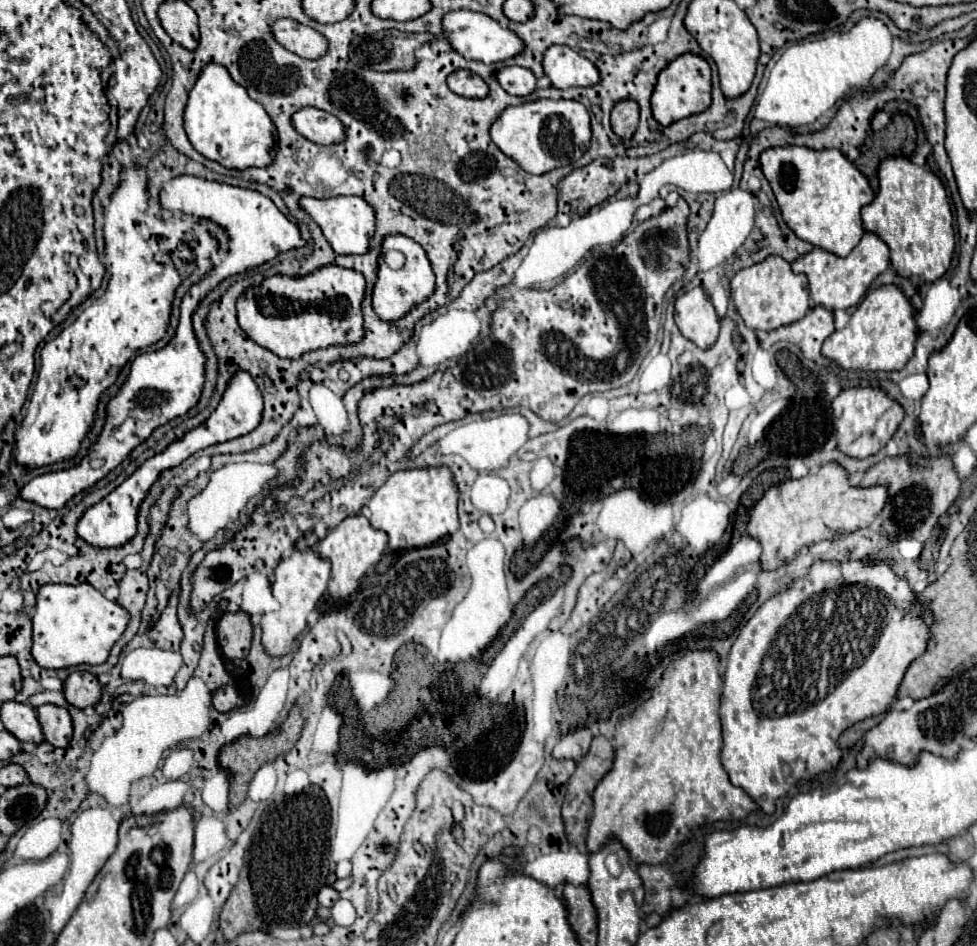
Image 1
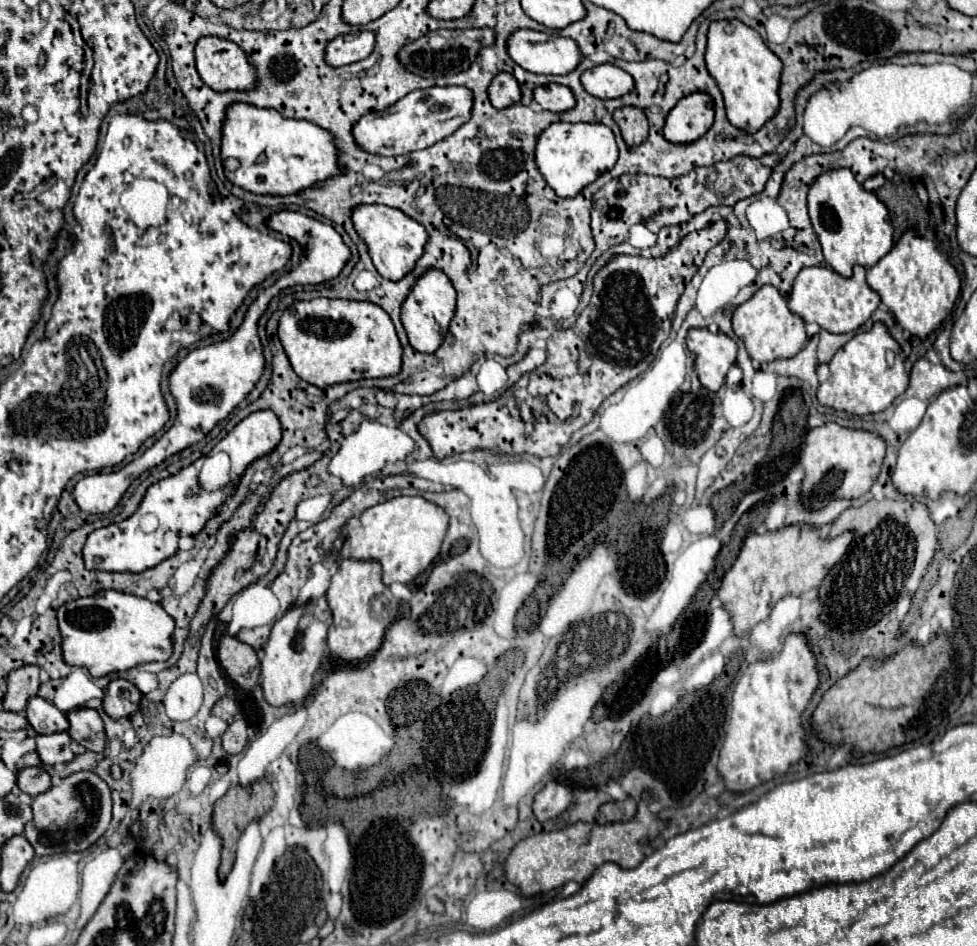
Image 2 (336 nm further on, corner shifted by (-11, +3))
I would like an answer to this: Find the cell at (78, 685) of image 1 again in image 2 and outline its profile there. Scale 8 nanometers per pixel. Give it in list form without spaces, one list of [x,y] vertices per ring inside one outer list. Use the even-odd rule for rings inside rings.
[[[112,680],[104,696],[104,712],[114,718],[128,718],[140,710],[142,692],[128,680]]]

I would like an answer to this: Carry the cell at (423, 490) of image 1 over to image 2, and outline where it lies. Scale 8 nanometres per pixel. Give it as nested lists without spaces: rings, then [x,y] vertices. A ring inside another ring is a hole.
[[[398,496],[368,508],[360,516],[360,526],[346,536],[352,560],[372,560],[382,566],[384,586],[394,582],[410,584],[418,574],[430,568],[440,554],[440,546],[448,528],[448,514],[436,504],[420,496]]]

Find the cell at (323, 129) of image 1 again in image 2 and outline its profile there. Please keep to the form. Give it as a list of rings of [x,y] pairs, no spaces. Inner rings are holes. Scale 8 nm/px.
[[[434,86],[426,90],[414,90],[396,104],[392,104],[390,108],[362,116],[352,132],[356,142],[366,152],[380,156],[408,154],[430,148],[432,144],[452,136],[462,124],[470,120],[472,106],[474,106],[474,96],[472,90],[468,90],[466,86],[444,86],[444,88]]]

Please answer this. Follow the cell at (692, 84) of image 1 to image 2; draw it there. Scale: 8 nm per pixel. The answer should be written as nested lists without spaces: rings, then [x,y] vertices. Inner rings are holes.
[[[696,92],[682,98],[666,116],[664,138],[672,144],[690,144],[702,138],[714,122],[710,96]]]

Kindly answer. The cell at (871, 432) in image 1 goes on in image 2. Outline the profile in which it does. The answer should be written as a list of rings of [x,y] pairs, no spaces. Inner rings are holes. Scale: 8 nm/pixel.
[[[834,422],[810,430],[804,438],[800,452],[800,466],[804,470],[802,480],[804,506],[806,508],[810,506],[810,510],[818,510],[824,508],[832,498],[854,500],[864,496],[880,474],[884,450],[886,450],[884,440],[864,430],[848,430]]]

